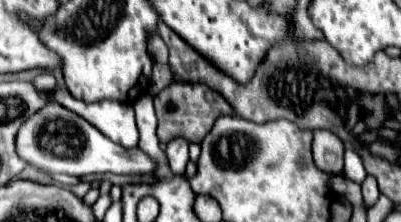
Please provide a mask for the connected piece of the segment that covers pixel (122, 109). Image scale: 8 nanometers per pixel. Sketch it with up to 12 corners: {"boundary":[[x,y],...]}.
{"boundary":[[61,88],[49,100],[89,120],[113,142],[139,142],[131,104],[87,104]]}

